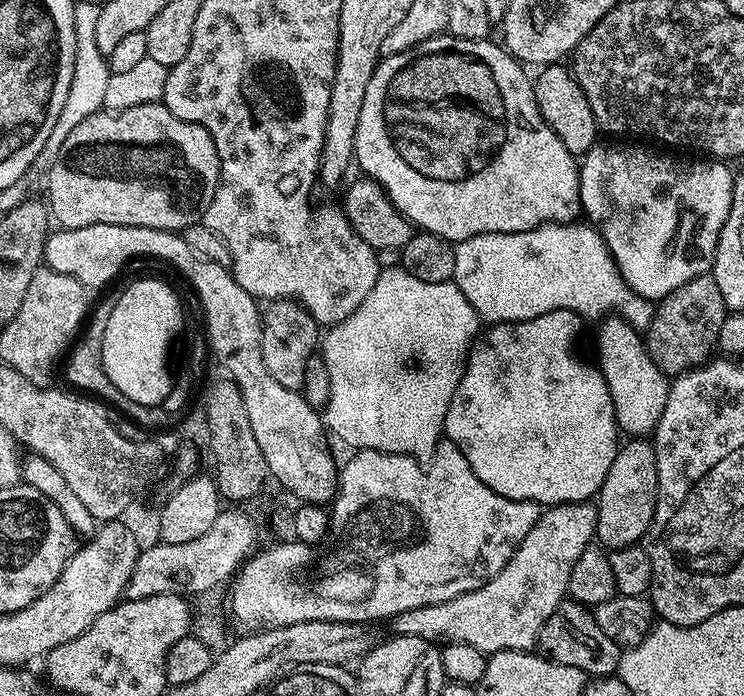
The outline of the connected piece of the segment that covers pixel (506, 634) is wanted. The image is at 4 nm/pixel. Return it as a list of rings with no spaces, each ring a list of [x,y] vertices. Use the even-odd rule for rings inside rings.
[[[583,500],[545,507],[530,534],[522,538],[518,550],[498,574],[478,586],[478,590],[391,617],[391,631],[397,636],[422,638],[437,646],[466,642],[466,646],[478,646],[485,654],[535,649],[546,618],[568,596],[574,562],[595,540],[595,503]]]

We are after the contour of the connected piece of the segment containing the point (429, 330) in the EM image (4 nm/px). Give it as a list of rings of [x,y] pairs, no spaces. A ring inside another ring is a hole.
[[[402,266],[394,268],[381,268],[380,277],[374,282],[374,290],[362,298],[362,306],[354,310],[342,322],[331,325],[323,333],[318,344],[319,355],[324,357],[326,370],[330,370],[330,402],[322,410],[322,419],[327,431],[332,432],[344,444],[349,444],[349,449],[378,450],[379,452],[389,452],[390,454],[402,454],[403,456],[413,456],[421,462],[427,461],[435,456],[436,446],[444,436],[444,419],[450,406],[450,398],[454,398],[454,390],[458,390],[458,382],[462,382],[462,374],[468,365],[468,352],[472,348],[472,341],[476,339],[481,331],[482,321],[477,316],[474,306],[466,302],[466,294],[458,290],[454,282],[439,284],[438,282],[422,282],[422,278],[414,278]]]

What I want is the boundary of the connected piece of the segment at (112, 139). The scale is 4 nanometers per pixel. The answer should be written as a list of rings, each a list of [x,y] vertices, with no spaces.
[[[154,103],[138,106],[130,106],[129,109],[122,109],[120,112],[101,110],[94,113],[86,122],[82,122],[70,133],[70,138],[58,150],[58,158],[54,158],[54,166],[50,166],[46,177],[48,183],[48,196],[46,203],[50,209],[50,216],[56,220],[61,229],[81,228],[82,226],[94,226],[95,224],[117,224],[118,226],[150,226],[167,232],[183,233],[185,228],[191,224],[199,224],[204,219],[206,210],[214,198],[214,190],[220,185],[220,159],[218,150],[214,146],[214,138],[202,126],[194,122],[182,122],[182,118],[170,114],[170,110],[164,103]]]

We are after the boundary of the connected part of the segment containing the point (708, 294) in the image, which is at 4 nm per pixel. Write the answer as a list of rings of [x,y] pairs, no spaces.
[[[710,274],[690,278],[690,282],[678,286],[678,290],[656,304],[656,313],[646,333],[648,353],[651,354],[652,361],[669,378],[707,364],[717,351],[718,330],[722,330],[725,315],[726,309],[718,290],[718,282],[714,282]]]

